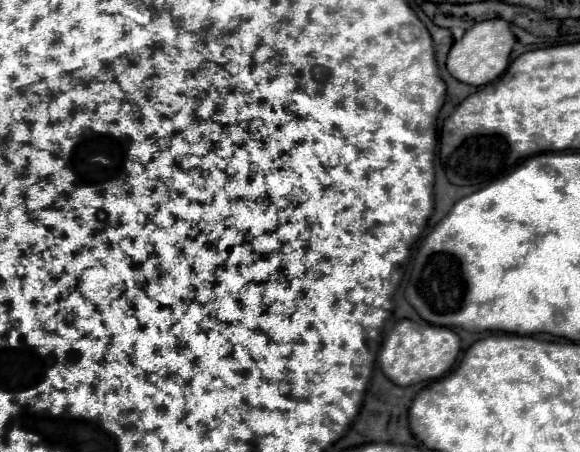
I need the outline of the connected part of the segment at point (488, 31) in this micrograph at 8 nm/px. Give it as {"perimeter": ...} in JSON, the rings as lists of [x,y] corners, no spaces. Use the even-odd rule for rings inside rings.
{"perimeter":[[[494,18],[494,20],[478,22],[470,30],[466,30],[466,34],[458,42],[454,42],[454,46],[448,52],[446,68],[448,68],[450,76],[454,76],[456,80],[460,80],[464,84],[484,86],[504,74],[504,70],[508,68],[508,60],[510,60],[514,42],[516,40],[514,40],[506,20]]]}

